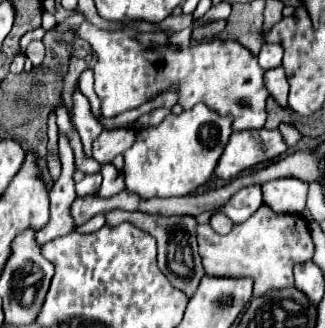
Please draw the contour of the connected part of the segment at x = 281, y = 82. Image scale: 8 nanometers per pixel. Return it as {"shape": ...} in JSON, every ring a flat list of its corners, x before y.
{"shape":[[277,67,277,69,271,69,271,71,265,73,265,87,267,87,267,91,271,93,271,97,281,107,287,107,287,91,289,91,289,85,287,85,287,77,285,77,283,67]]}

